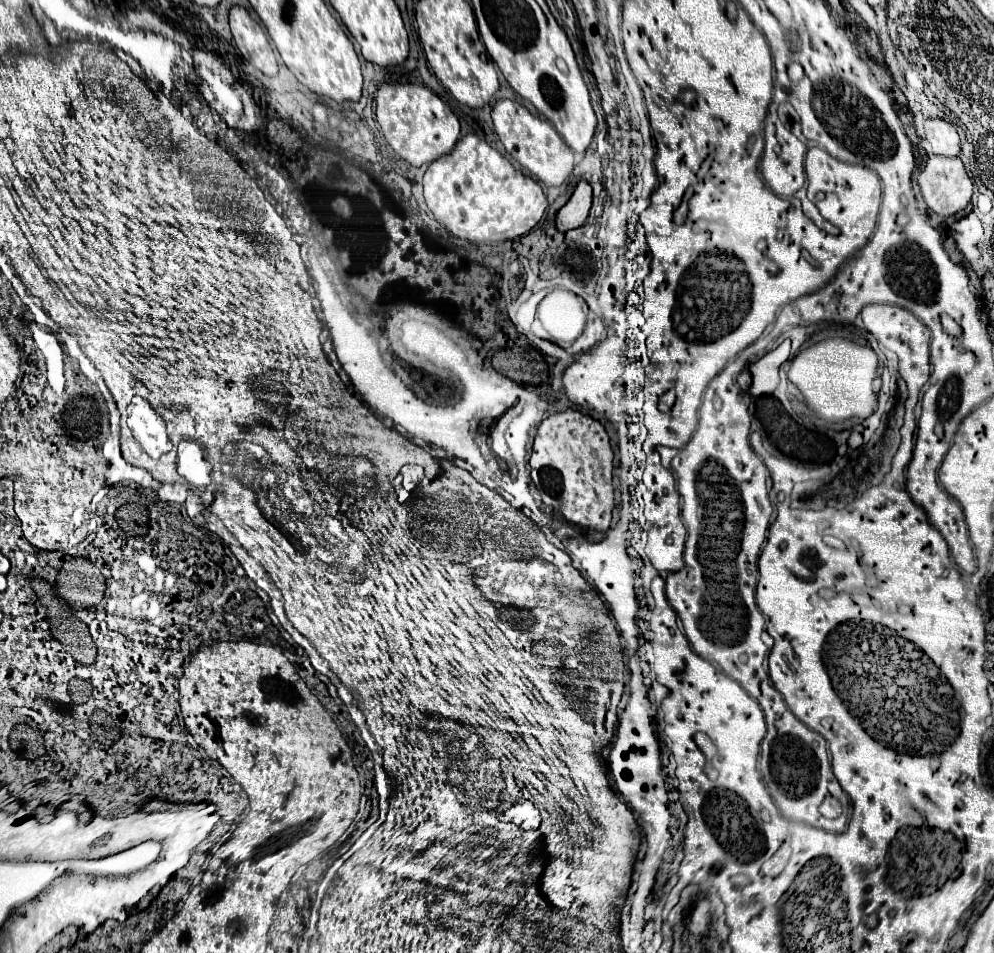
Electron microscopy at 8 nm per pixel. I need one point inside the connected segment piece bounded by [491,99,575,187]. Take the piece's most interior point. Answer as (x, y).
(533, 142)

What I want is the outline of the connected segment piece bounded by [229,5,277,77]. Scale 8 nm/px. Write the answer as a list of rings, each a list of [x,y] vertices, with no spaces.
[[[239,5],[231,7],[229,25],[241,57],[261,73],[269,77],[277,75],[277,59],[261,25]]]

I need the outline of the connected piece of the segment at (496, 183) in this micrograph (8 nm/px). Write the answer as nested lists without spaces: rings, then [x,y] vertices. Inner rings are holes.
[[[465,135],[455,149],[429,165],[423,177],[425,201],[435,219],[469,243],[495,243],[527,235],[543,217],[547,197],[541,185],[517,171],[477,135]]]

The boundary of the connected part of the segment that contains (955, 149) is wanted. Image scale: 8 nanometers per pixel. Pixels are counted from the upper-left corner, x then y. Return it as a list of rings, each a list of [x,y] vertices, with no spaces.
[[[943,119],[925,121],[925,139],[935,155],[945,155],[945,157],[959,155],[959,135],[955,127]]]

